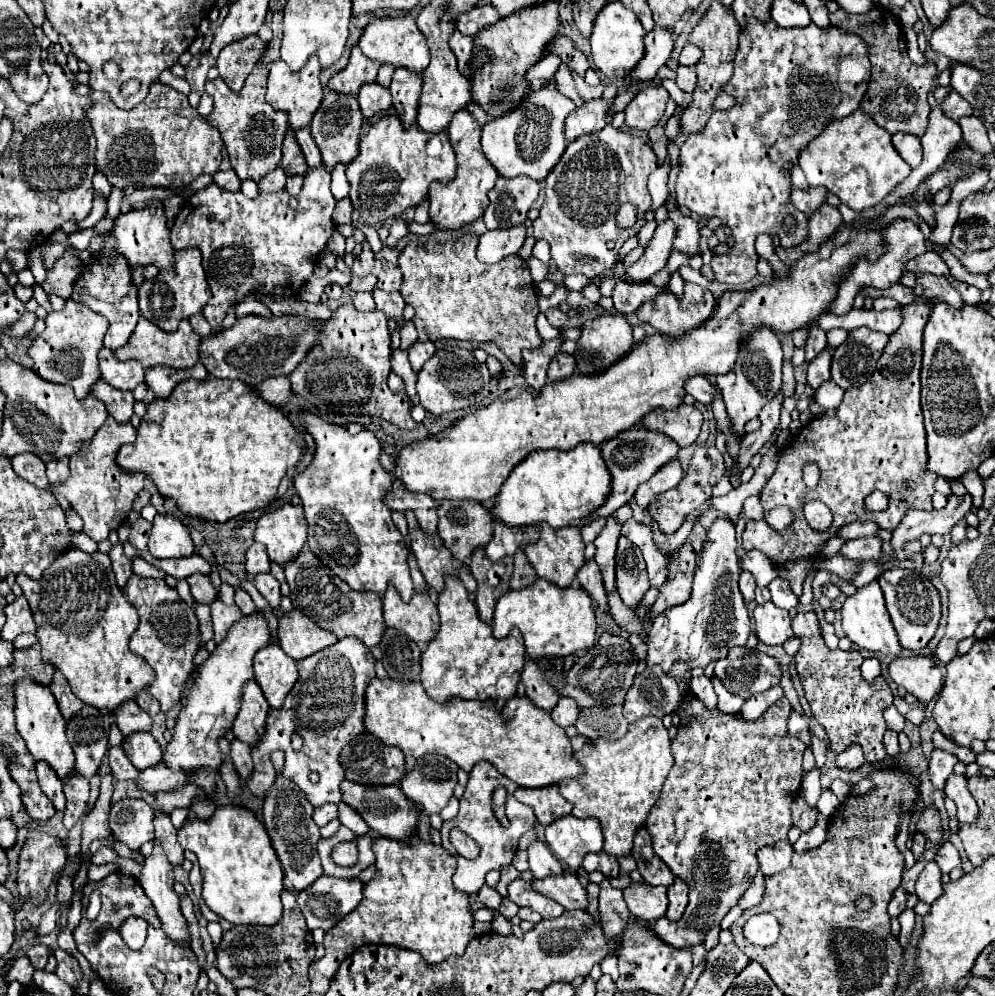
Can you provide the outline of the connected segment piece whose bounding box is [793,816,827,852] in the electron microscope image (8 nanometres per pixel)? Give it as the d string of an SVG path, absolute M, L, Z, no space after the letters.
M819 816L815 828L811 828L808 832L802 833L795 844L793 844L795 852L805 852L805 850L811 850L811 848L821 846L821 842L825 840L825 828L827 828L827 818Z

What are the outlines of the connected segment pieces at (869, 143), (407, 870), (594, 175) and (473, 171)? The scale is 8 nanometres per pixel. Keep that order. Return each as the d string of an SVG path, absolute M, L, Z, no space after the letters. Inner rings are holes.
M861 108L845 118L833 120L817 138L813 138L801 150L799 166L805 172L809 186L827 188L855 212L877 206L911 172L909 164L891 144L891 134L877 126Z
M413 834L409 842L379 836L373 842L373 852L375 852L375 858L377 858L375 860L377 872L365 884L363 900L359 902L359 906L353 912L349 912L337 926L333 926L329 932L325 932L325 942L323 942L325 956L309 968L311 980L317 978L317 976L333 978L339 964L349 954L353 954L353 950L357 946L363 946L363 944L389 944L389 946L415 950L423 956L425 962L439 964L451 954L461 956L465 952L465 946L469 944L469 940L475 936L473 918L471 918L469 900L467 900L469 896L455 890L455 886L451 882L451 876L453 876L453 870L455 870L455 858L447 850L443 850L441 846L423 842L417 834Z
M607 124L601 132L593 136L585 136L569 142L565 154L561 156L561 162L557 162L557 166L545 178L547 198L539 212L539 218L533 222L535 240L547 240L551 244L551 258L563 274L583 274L589 280L593 280L605 268L613 266L613 256L617 256L623 242L629 236L637 234L645 224L643 214L649 208L649 200L651 200L647 190L647 178L653 172L653 168L657 168L655 162L657 160L649 142L643 142L641 138L627 134L623 130L615 130L611 124ZM625 202L631 202L637 208L637 222L627 230L617 224L617 210ZM607 240L613 240L615 246L607 248Z
M459 110L449 128L447 128L449 140L453 144L453 150L457 154L457 176L451 182L433 182L429 188L429 214L431 220L437 224L437 228L441 230L451 230L451 228L461 228L467 222L473 222L475 218L479 218L485 212L485 206L489 204L487 200L487 192L495 186L497 180L497 170L493 170L493 166L487 162L481 144L479 144L479 136L481 136L481 124L475 120L475 116L469 110Z

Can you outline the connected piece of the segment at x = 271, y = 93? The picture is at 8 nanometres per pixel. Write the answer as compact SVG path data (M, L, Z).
M315 56L309 58L309 62L297 72L289 70L289 66L285 66L283 60L277 60L277 62L271 64L271 70L269 70L269 76L267 76L267 102L275 110L285 110L289 114L289 126L293 130L309 126L315 110L321 104L323 88L321 88L321 82L319 82L319 72L321 72L321 64Z

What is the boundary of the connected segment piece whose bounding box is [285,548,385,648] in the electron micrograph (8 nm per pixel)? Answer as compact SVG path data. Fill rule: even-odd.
M301 550L293 560L285 564L285 576L291 588L291 602L297 610L305 612L305 616L313 618L321 628L331 630L337 638L355 636L363 640L369 648L377 646L381 634L385 630L383 622L383 606L381 596L373 592L357 592L349 588L341 578L337 578L311 550Z

